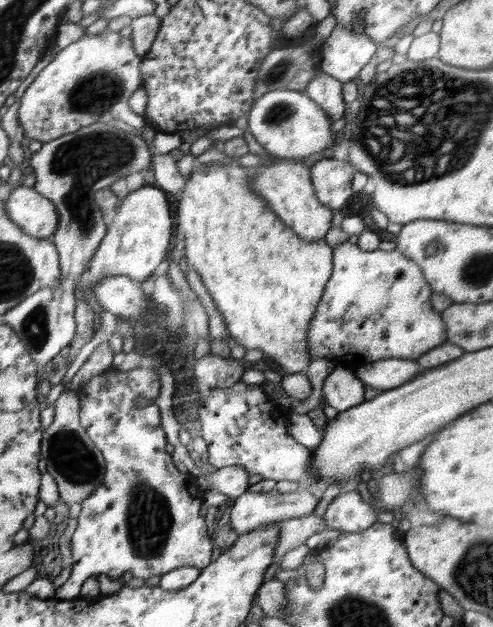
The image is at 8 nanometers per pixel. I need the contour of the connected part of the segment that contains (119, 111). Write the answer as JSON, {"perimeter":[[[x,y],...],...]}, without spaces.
{"perimeter":[[[108,28],[96,35],[85,34],[66,46],[47,60],[20,98],[18,122],[26,138],[47,143],[90,125],[112,124],[115,119],[136,130],[144,126],[145,118],[128,105],[130,95],[144,82],[140,75],[142,61],[143,56],[133,49],[132,39]]]}

